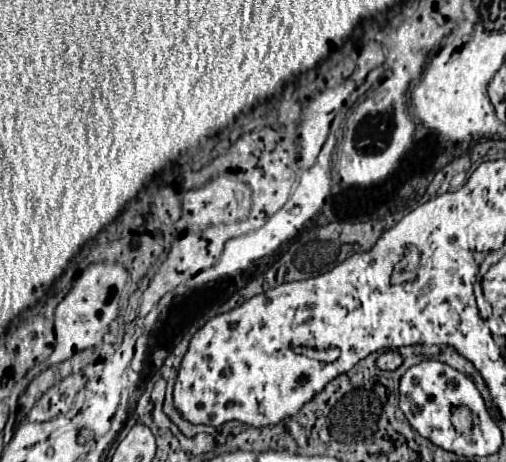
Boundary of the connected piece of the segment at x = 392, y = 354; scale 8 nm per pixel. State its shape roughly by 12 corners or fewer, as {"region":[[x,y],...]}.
{"region":[[385,351],[377,357],[375,365],[393,371],[403,363],[397,351]]}

